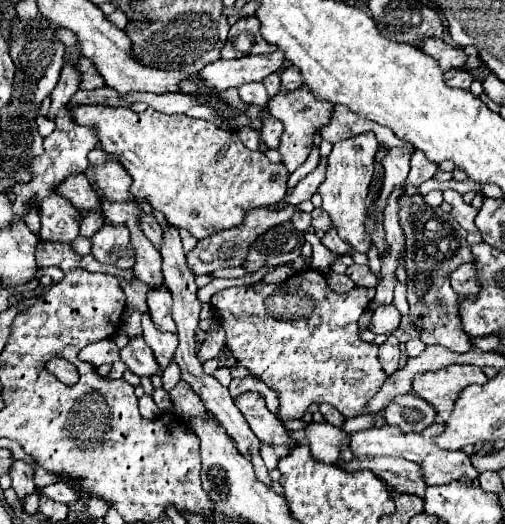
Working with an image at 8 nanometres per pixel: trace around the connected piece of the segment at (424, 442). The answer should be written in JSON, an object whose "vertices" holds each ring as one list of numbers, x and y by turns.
{"vertices":[[433,424,421,432,403,432,397,426,383,426,383,428,367,428,367,430,359,430,351,434,351,442,349,448,353,452,353,456,397,456,397,458,405,458,409,462,415,462,421,466,421,474,427,486,433,484,449,484,453,480,473,480,479,476,479,472,473,468,469,456,461,450,457,452,445,452,441,448,437,448,435,438,441,434,443,424]]}

